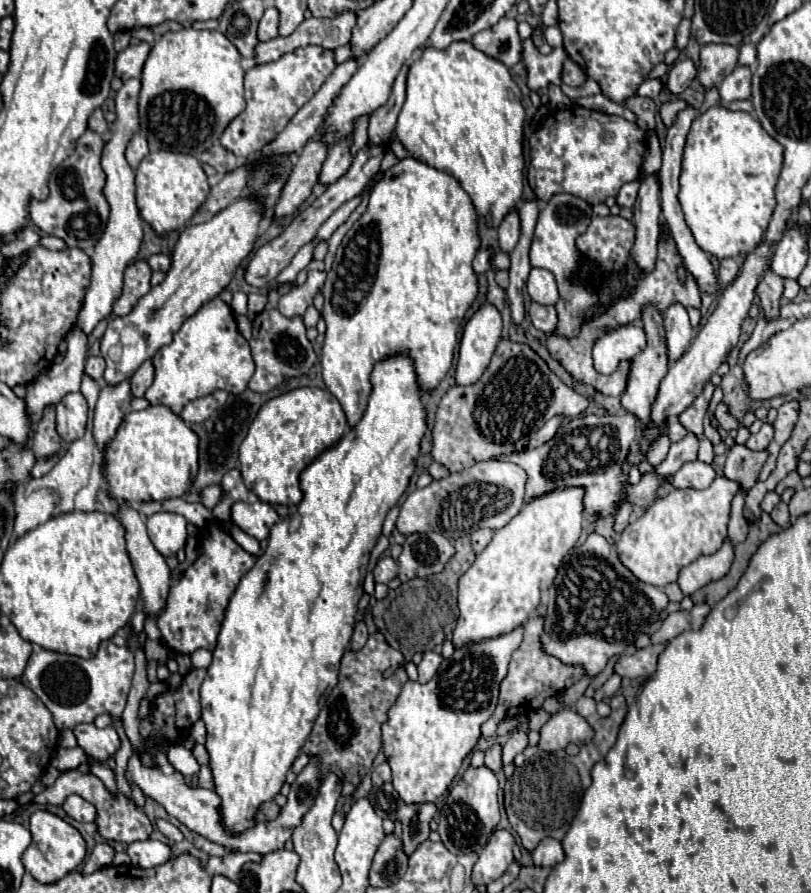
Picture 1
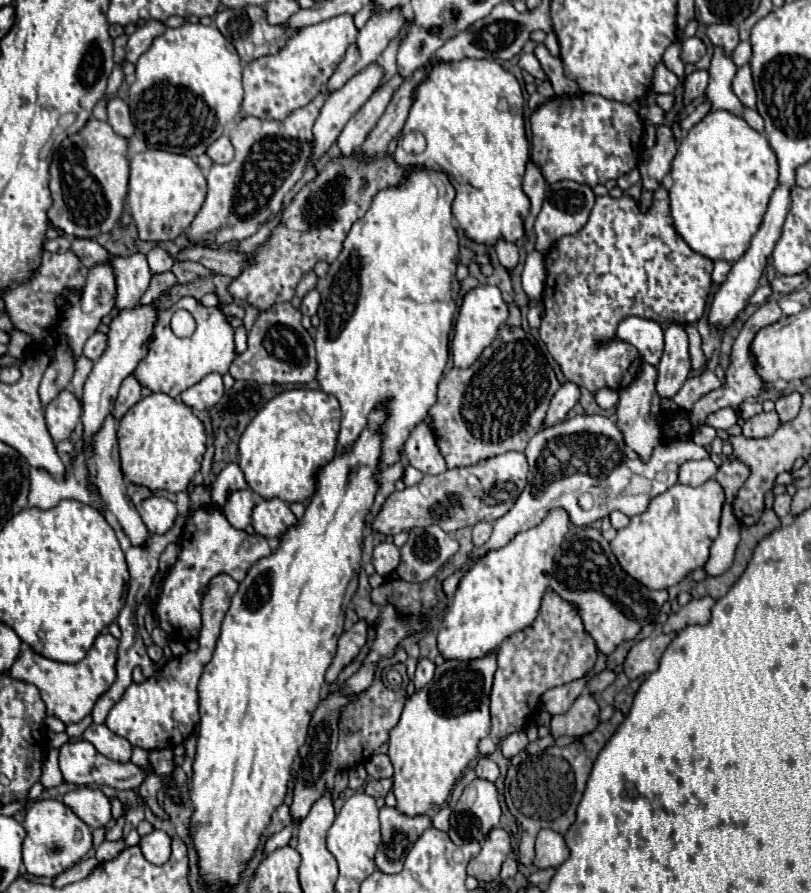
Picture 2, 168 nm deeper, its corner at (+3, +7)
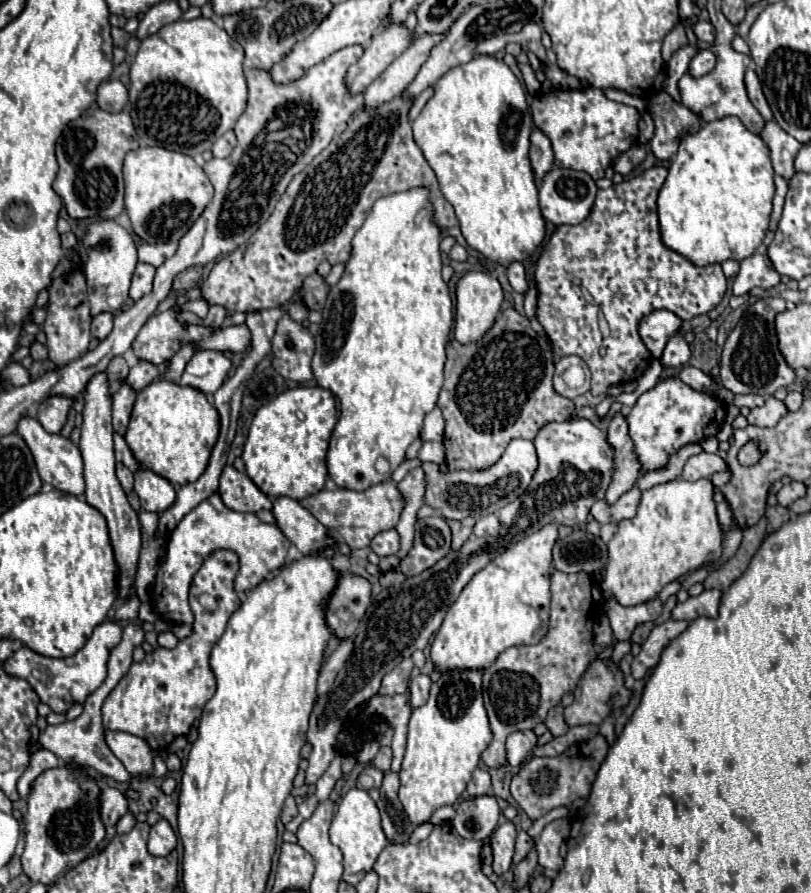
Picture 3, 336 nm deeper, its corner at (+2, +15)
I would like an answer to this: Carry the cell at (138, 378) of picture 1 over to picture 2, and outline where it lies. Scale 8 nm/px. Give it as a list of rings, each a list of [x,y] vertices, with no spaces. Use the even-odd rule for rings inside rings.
[[[127,376],[121,384],[121,390],[119,390],[119,396],[117,396],[117,402],[115,402],[113,418],[119,422],[125,416],[125,412],[129,408],[133,408],[139,400],[141,400],[141,384],[133,376]]]

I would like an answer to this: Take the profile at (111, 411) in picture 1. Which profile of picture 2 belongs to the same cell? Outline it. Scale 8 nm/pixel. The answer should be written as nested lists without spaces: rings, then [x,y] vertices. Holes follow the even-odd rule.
[[[109,416],[105,420],[103,428],[93,436],[93,448],[95,448],[95,484],[99,488],[99,494],[103,496],[103,502],[107,506],[107,510],[117,518],[117,522],[121,524],[125,534],[129,536],[131,544],[135,544],[135,546],[145,544],[145,540],[149,538],[149,532],[147,532],[141,516],[137,514],[137,508],[133,506],[133,502],[129,500],[127,490],[125,490],[125,480],[123,480],[123,472],[121,472],[121,460],[119,460],[119,446],[117,446],[113,416]]]

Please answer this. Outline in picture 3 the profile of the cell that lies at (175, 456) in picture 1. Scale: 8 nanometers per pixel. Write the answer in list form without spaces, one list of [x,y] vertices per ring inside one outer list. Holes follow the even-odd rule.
[[[156,380],[138,392],[124,438],[142,468],[170,480],[174,486],[182,486],[198,480],[206,470],[218,428],[218,412],[202,392],[168,380]]]

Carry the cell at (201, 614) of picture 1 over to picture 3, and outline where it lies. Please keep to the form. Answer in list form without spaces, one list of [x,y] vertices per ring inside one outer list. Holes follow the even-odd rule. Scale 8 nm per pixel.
[[[218,494],[206,498],[190,514],[182,518],[178,528],[174,528],[174,532],[168,538],[166,554],[158,568],[156,582],[152,586],[152,600],[162,620],[172,624],[194,622],[194,614],[188,604],[188,592],[192,580],[200,570],[200,566],[204,564],[204,560],[220,548],[236,552],[240,560],[240,570],[236,574],[236,592],[244,594],[286,562],[290,542],[282,536],[282,532],[278,532],[278,528],[274,528],[274,524],[264,524],[254,514],[242,514],[226,508]],[[164,580],[166,580],[166,588],[164,588]]]

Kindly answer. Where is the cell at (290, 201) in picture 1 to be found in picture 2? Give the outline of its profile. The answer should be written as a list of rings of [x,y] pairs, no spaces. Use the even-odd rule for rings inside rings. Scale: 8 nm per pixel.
[[[373,62],[369,64],[365,70],[357,72],[351,80],[347,80],[337,92],[331,92],[327,102],[321,108],[321,114],[313,126],[313,134],[315,134],[315,142],[313,142],[313,162],[321,158],[321,154],[331,148],[331,144],[337,140],[337,136],[341,134],[341,128],[345,128],[345,124],[349,122],[349,118],[357,112],[357,108],[361,108],[361,104],[365,104],[365,100],[369,100],[369,96],[379,88],[379,84],[383,82],[385,70]]]

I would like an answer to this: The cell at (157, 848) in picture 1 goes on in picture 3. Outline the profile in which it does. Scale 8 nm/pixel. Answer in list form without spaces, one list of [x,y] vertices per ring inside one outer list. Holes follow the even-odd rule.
[[[158,820],[150,830],[148,852],[152,856],[168,856],[176,848],[176,834],[166,820]]]

